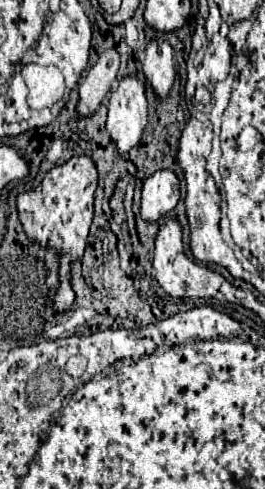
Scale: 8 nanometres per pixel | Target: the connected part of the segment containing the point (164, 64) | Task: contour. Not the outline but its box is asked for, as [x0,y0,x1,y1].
[142,39,174,97]

